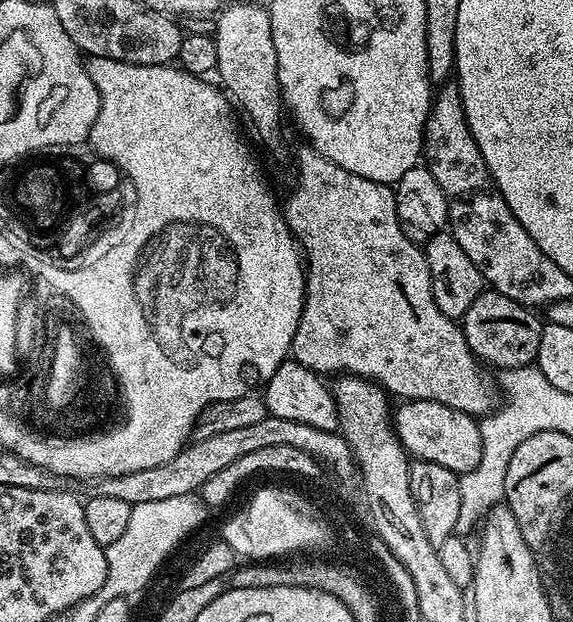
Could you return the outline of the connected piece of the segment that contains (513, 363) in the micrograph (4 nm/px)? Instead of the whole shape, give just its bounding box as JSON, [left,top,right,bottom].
[459,288,543,371]

